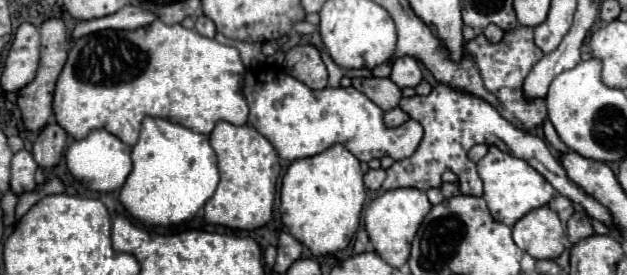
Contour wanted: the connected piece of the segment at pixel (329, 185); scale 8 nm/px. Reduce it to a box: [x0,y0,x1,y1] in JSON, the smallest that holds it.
[280,143,366,255]

